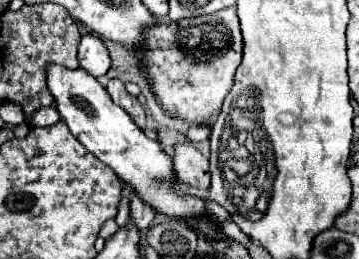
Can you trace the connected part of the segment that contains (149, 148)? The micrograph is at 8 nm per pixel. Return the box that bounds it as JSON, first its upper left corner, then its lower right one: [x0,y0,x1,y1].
[48,66,228,242]

